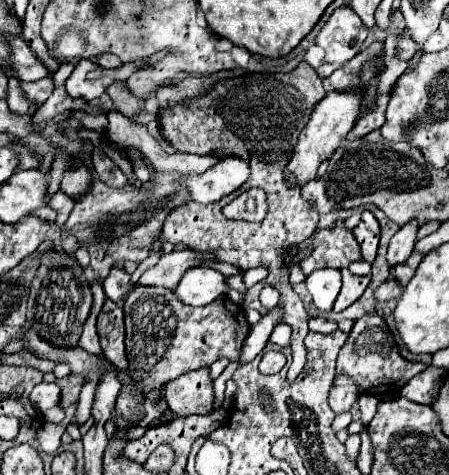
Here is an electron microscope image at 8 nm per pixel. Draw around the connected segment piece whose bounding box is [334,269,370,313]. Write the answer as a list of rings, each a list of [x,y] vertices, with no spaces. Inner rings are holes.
[[[342,269],[342,289],[340,289],[340,295],[334,303],[334,311],[340,313],[348,305],[352,305],[364,293],[368,283],[370,283],[370,275],[358,277],[358,275],[352,275],[348,269]]]

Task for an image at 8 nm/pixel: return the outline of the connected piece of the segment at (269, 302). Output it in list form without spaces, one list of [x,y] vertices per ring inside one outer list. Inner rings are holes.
[[[266,285],[260,293],[260,302],[261,304],[267,308],[271,309],[275,307],[280,299],[280,293],[277,289],[270,285]]]

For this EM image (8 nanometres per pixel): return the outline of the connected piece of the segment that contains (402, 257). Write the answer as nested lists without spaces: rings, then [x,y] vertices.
[[[410,219],[410,221],[408,221],[406,225],[402,225],[400,231],[392,237],[392,241],[390,241],[390,245],[388,245],[388,255],[386,255],[390,267],[396,265],[396,263],[400,263],[400,261],[406,261],[406,259],[410,257],[414,245],[416,245],[418,229],[420,229],[418,219]]]

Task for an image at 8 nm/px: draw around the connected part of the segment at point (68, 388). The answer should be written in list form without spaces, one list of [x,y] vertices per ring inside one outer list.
[[[74,373],[68,375],[68,377],[64,377],[64,379],[56,379],[56,383],[58,383],[60,389],[62,389],[58,407],[68,409],[70,405],[76,405],[78,393],[80,393],[80,387],[82,387],[82,381],[84,381],[84,379],[80,379],[80,375],[74,375]]]

